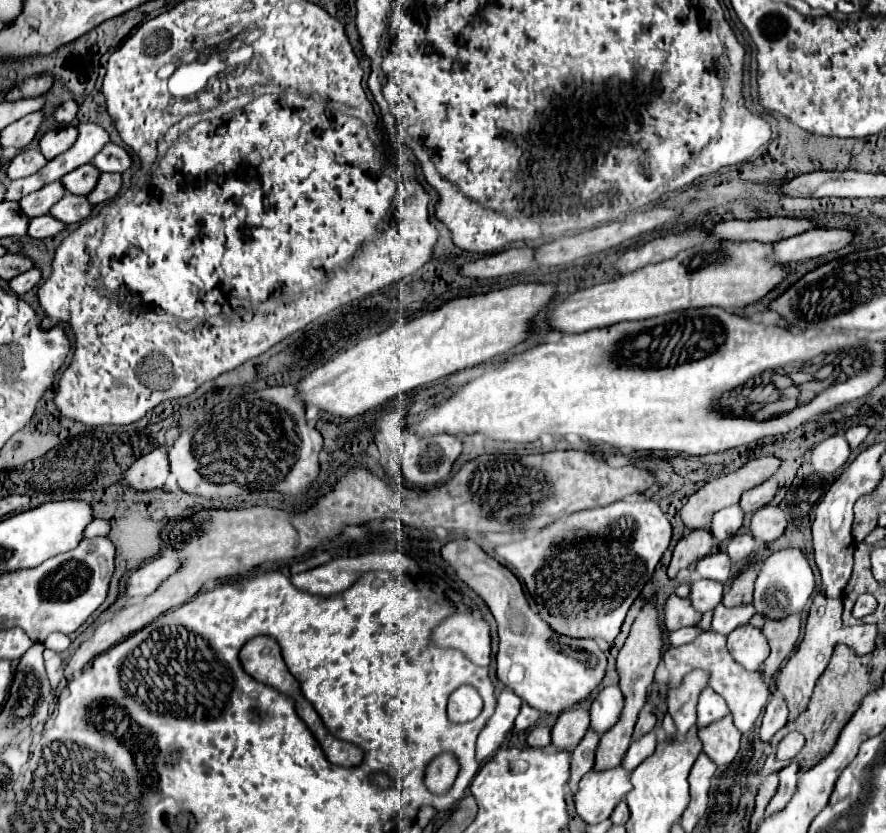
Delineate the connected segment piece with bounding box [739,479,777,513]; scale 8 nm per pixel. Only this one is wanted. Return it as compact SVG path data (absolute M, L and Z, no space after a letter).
M769 479L765 483L761 483L759 487L745 491L739 505L743 507L743 513L753 513L753 511L765 507L775 497L775 493L777 493L777 483L773 479Z

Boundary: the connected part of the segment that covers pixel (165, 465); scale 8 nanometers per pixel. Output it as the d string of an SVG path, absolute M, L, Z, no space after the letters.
M153 449L151 453L139 457L123 475L121 483L129 483L139 491L149 491L163 487L169 477L169 457L163 449Z

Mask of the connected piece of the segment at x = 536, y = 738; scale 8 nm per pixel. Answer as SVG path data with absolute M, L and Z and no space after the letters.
M535 727L529 733L529 747L547 747L551 743L551 731L547 727Z

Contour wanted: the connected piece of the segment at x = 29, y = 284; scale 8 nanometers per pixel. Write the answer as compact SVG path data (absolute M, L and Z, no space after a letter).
M33 267L31 271L25 271L23 275L17 275L15 279L11 279L9 285L11 285L11 289L13 289L15 293L23 295L23 293L31 291L39 281L41 281L41 269Z

